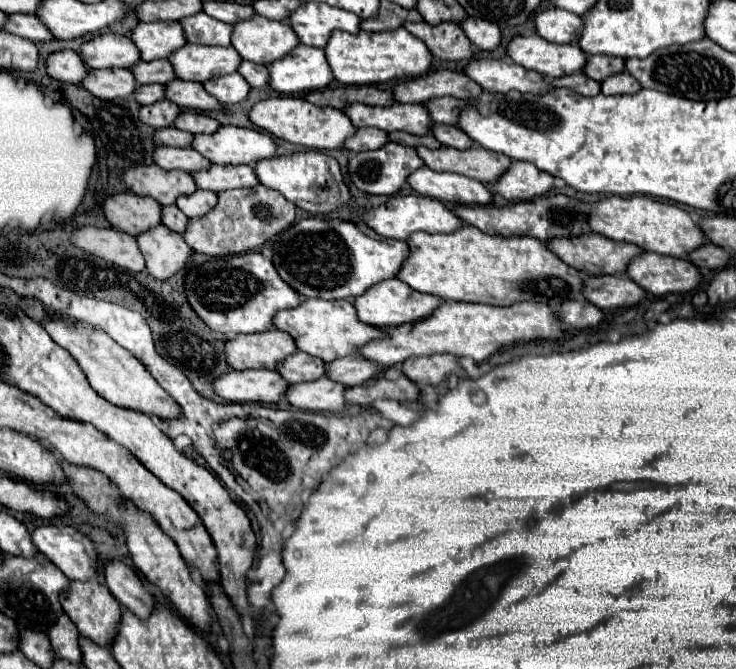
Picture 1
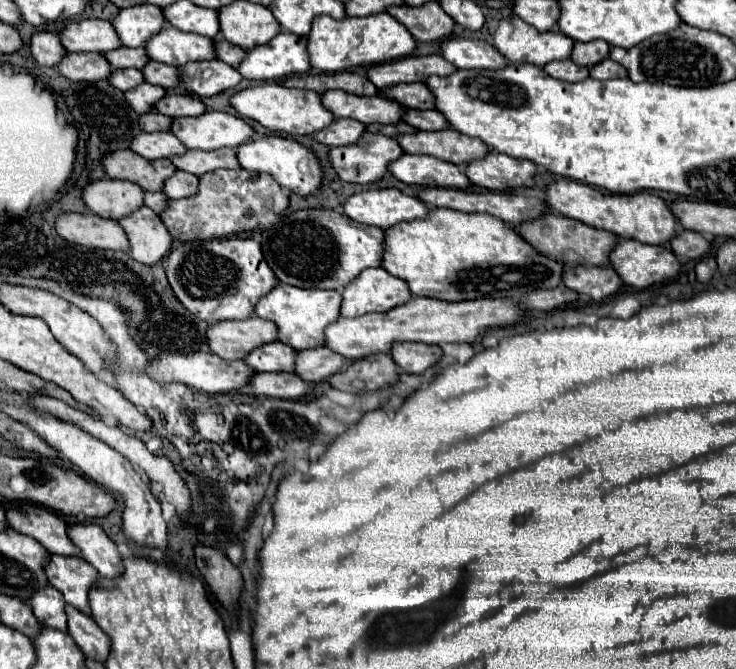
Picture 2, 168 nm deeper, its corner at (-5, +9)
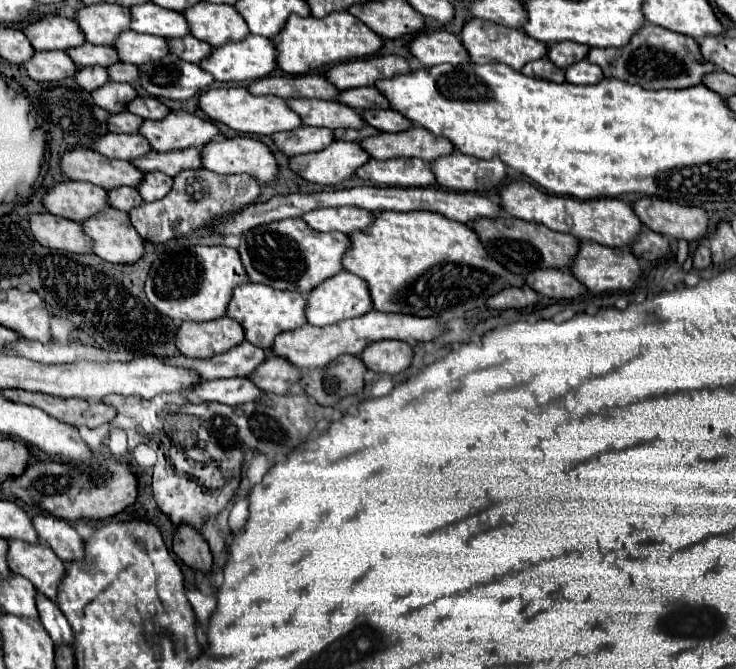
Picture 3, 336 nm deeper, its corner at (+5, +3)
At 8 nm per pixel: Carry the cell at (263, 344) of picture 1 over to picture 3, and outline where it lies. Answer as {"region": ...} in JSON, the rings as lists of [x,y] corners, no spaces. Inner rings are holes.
{"region":[[[228,316],[210,322],[184,322],[176,340],[184,356],[200,360],[228,352],[240,342],[244,342],[244,328]]]}

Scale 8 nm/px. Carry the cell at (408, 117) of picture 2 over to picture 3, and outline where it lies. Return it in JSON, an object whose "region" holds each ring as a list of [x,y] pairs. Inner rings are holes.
{"region":[[[366,110],[362,116],[370,126],[378,128],[380,132],[404,132],[412,128],[412,120],[396,110]]]}

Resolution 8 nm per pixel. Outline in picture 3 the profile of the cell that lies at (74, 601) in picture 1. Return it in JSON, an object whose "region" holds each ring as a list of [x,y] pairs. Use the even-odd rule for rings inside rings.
{"region":[[[8,540],[8,544],[8,564],[12,572],[28,578],[38,592],[56,602],[66,564],[46,544],[26,544],[16,540]]]}

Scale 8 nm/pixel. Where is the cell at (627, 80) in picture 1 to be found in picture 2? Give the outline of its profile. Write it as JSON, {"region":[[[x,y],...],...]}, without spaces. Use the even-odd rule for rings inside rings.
{"region":[[[610,58],[598,62],[598,66],[592,66],[592,70],[590,70],[590,78],[596,78],[596,80],[624,78],[624,76],[626,76],[626,70],[620,64],[616,64],[614,60],[610,60]]]}

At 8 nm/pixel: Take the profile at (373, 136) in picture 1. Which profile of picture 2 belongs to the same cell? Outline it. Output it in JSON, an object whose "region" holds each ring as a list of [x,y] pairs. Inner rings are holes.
{"region":[[[336,118],[330,126],[326,126],[326,130],[320,130],[318,134],[312,134],[312,138],[320,144],[326,146],[348,146],[354,144],[364,132],[364,124],[356,122],[356,120],[340,120]]]}

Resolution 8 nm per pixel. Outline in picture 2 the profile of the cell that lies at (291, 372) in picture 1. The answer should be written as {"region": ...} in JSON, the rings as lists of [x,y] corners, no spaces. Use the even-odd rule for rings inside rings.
{"region":[[[268,342],[254,348],[244,360],[254,372],[292,372],[296,352],[282,342]]]}

